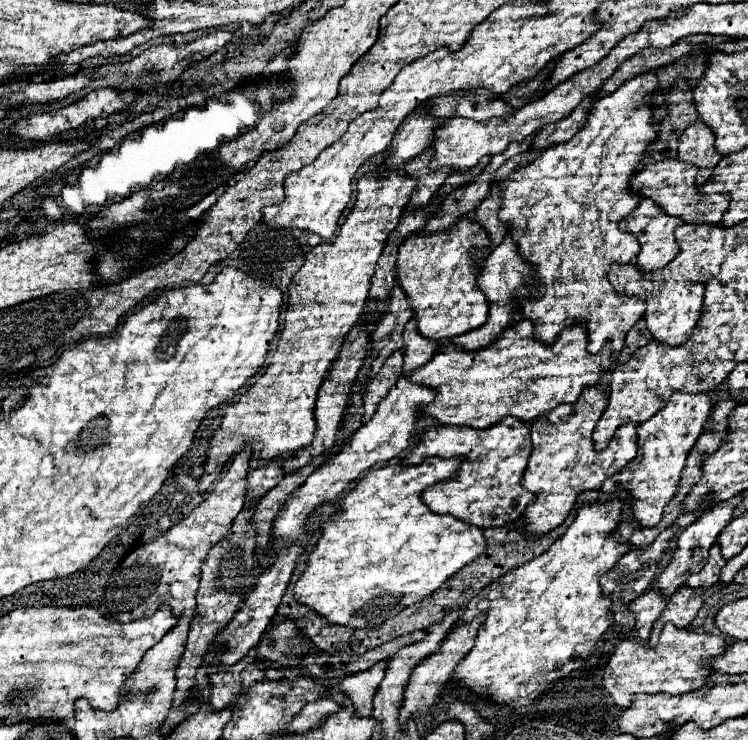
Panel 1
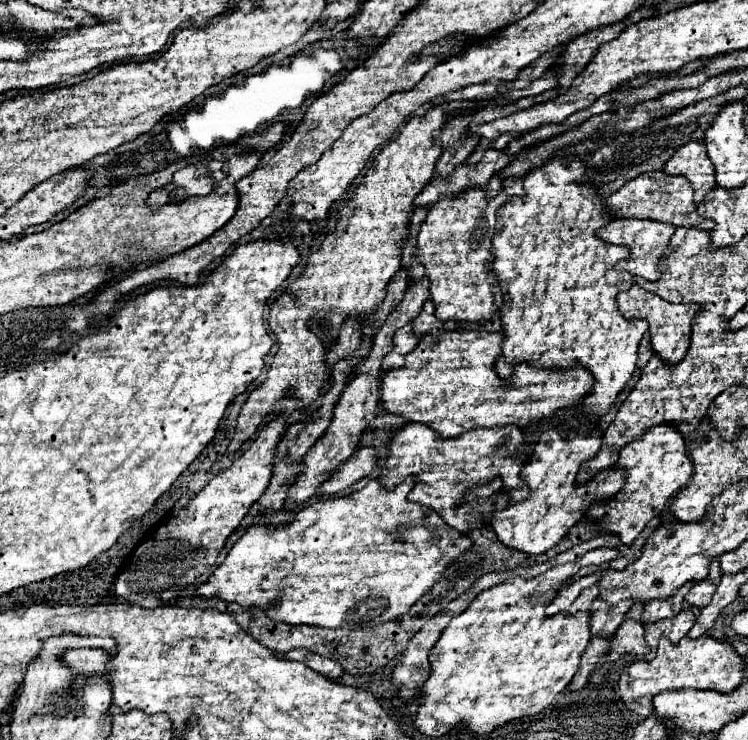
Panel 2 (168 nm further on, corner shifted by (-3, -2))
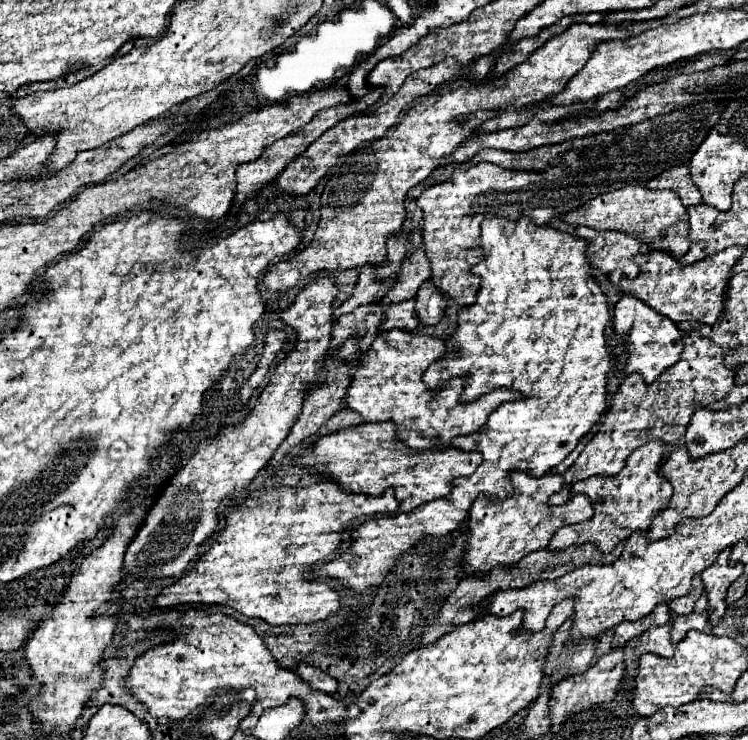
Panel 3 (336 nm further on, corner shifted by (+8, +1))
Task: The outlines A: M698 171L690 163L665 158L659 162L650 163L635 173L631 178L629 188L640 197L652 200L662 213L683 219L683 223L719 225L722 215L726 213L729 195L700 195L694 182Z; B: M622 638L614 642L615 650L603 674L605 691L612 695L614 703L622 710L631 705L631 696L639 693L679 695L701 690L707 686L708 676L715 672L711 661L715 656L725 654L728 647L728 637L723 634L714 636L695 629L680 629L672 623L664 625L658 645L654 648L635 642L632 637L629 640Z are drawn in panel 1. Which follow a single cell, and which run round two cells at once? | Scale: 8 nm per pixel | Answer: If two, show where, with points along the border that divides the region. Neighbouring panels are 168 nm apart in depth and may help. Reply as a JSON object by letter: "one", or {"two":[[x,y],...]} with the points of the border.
{"A":"one","B":"one"}

